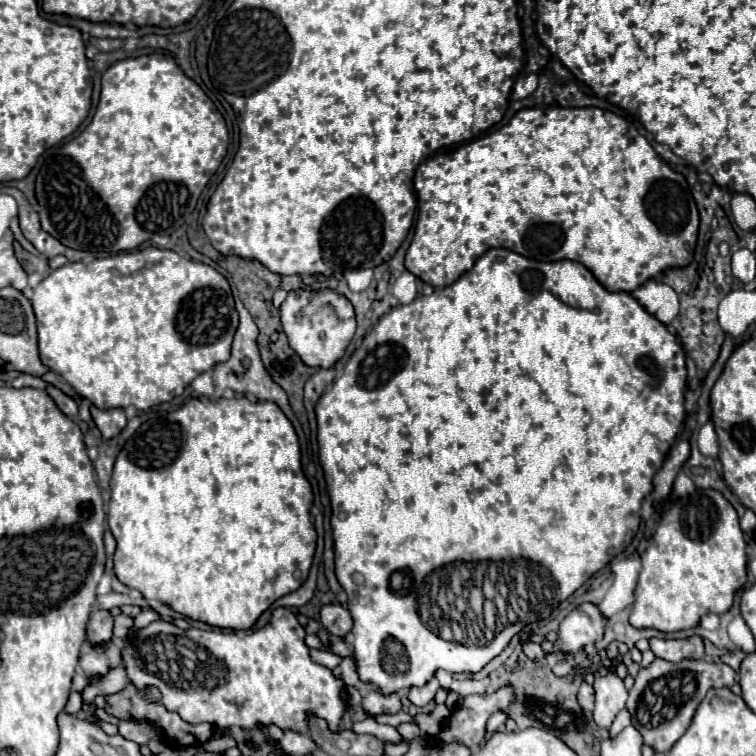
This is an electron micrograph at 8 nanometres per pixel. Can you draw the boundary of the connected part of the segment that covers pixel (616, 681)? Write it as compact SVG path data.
M603 661L603 667L607 669L605 675L595 673L593 689L595 689L595 709L593 719L597 727L609 729L615 715L625 707L627 701L627 689L623 681L611 671L611 661Z

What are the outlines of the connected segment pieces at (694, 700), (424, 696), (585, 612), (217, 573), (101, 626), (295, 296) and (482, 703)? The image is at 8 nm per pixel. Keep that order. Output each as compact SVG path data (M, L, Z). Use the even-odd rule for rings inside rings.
M655 659L649 667L639 669L635 685L629 691L627 711L631 713L631 725L643 735L645 745L649 745L655 753L667 753L687 731L691 717L697 705L703 701L705 693L711 687L729 687L733 683L737 683L737 673L723 663L709 663L703 659L683 659L679 663L669 663ZM725 673L731 673L731 683L723 677Z
M431 679L431 681L425 683L423 687L411 687L407 697L409 697L409 701L411 701L413 705L417 705L417 707L425 707L429 701L433 701L437 689L439 689L437 679Z
M581 603L561 621L559 643L555 653L575 653L583 649L587 643L603 639L605 623L607 619L597 605Z
M221 397L217 401L191 399L187 405L167 413L165 417L157 417L153 413L147 415L145 423L135 431L135 435L117 455L111 477L111 501L107 505L109 529L117 541L117 549L113 555L113 571L123 585L141 591L145 599L157 599L193 621L203 621L221 629L251 629L279 597L297 591L307 579L317 547L317 533L309 517L311 503L313 491L301 469L301 453L295 429L273 401L249 403L247 397Z
M97 611L91 615L87 625L87 639L91 647L109 643L113 639L113 617L109 611Z
M333 289L323 291L291 291L281 305L283 331L289 337L289 347L309 367L331 369L345 353L355 333L355 313L347 297ZM323 335L323 339L321 339Z
M503 687L491 695L469 695L465 703L457 707L447 725L435 737L437 743L463 743L471 749L479 747L485 737L485 723L489 715L505 709L513 701L513 689Z

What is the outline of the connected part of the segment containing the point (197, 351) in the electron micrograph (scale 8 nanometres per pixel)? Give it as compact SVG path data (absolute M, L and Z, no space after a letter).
M145 247L145 249L120 251L105 258L96 258L91 263L67 263L53 273L49 273L35 289L33 289L33 311L37 317L37 331L39 331L39 353L41 363L51 371L57 371L79 395L89 399L99 409L115 409L115 407L137 407L139 411L147 411L153 405L167 403L183 393L183 389L201 373L213 369L217 363L225 363L229 359L233 335L239 325L239 315L235 309L235 301L231 295L229 281L205 263L197 263L177 255L175 251Z

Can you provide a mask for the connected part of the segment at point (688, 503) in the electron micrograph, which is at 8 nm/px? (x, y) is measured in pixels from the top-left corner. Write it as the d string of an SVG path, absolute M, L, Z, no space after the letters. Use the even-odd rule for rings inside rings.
M715 489L697 491L689 499L679 499L673 507L661 517L653 539L647 545L647 551L641 557L643 569L639 573L635 603L629 617L633 627L657 629L663 633L675 633L699 625L699 619L705 613L725 613L731 609L735 591L747 581L747 555L743 531L739 527L739 517L731 503Z

